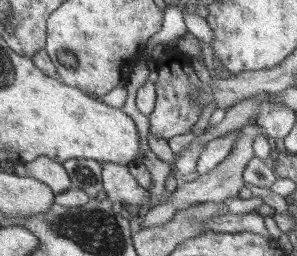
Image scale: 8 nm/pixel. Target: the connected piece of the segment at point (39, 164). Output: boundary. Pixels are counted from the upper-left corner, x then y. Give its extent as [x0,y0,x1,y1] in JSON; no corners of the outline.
[23,157,72,194]

